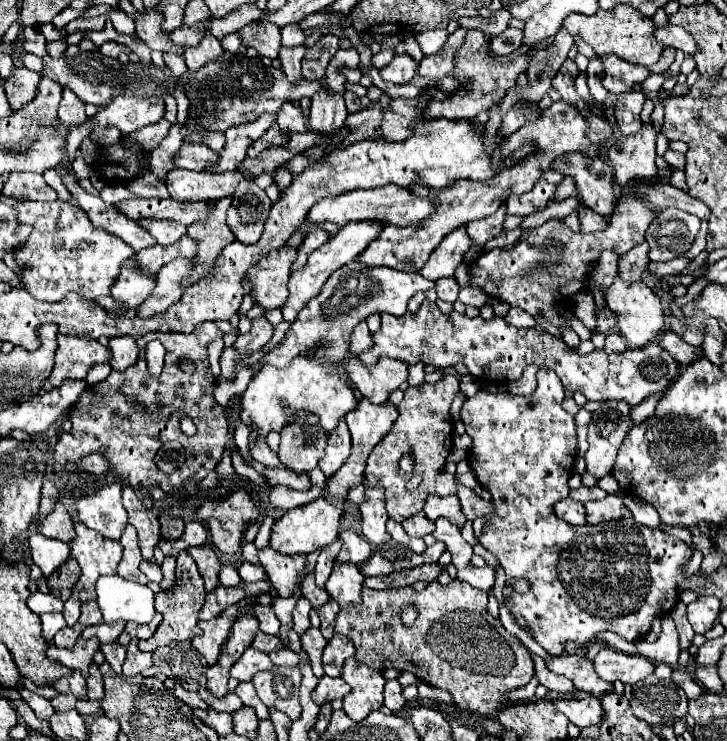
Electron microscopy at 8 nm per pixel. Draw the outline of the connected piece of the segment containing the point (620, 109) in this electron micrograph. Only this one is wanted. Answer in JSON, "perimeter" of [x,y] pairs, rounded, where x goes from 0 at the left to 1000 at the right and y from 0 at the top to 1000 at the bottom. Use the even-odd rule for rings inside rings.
{"perimeter":[[[868,123],[849,128],[846,139],[846,163],[857,182],[876,179],[876,169],[882,169],[882,147],[887,142],[887,126],[884,123]]]}

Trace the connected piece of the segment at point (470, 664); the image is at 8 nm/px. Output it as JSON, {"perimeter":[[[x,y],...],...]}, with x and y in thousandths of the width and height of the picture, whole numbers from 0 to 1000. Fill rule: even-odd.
{"perimeter":[[[626,781],[618,789],[590,787],[582,798],[571,798],[568,792],[532,798],[499,792],[497,806],[497,816],[488,816],[488,822],[466,825],[461,854],[480,860],[491,876],[488,887],[519,908],[527,908],[530,903],[546,903],[552,908],[563,906],[576,919],[618,933],[634,957],[664,965],[675,965],[678,960],[689,957],[695,949],[695,935],[725,924],[733,914],[733,892],[725,873],[711,860],[697,854],[689,838],[670,827],[670,800],[648,792],[642,784]],[[560,816],[574,819],[574,835],[565,846],[552,843],[552,822]]]}

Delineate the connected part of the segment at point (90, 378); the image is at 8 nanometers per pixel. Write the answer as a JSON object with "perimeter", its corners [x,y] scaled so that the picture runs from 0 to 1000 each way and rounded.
{"perimeter":[[[139,490],[139,493],[131,493],[125,501],[122,501],[122,506],[120,506],[120,517],[122,520],[131,520],[131,517],[136,517],[136,514],[144,514],[147,509],[150,509],[150,503],[153,503],[153,493],[150,490]]]}

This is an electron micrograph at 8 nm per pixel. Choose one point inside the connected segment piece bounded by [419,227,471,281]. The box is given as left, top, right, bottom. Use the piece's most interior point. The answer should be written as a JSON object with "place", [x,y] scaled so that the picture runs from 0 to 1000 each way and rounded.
{"place":[608,355]}

